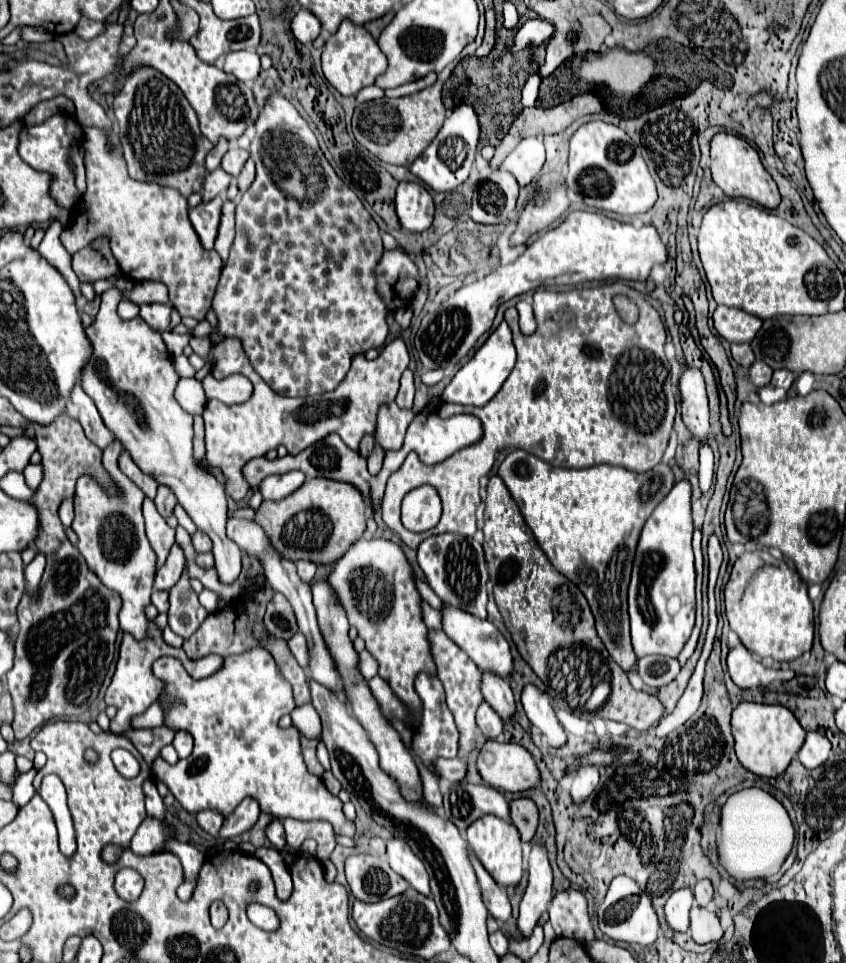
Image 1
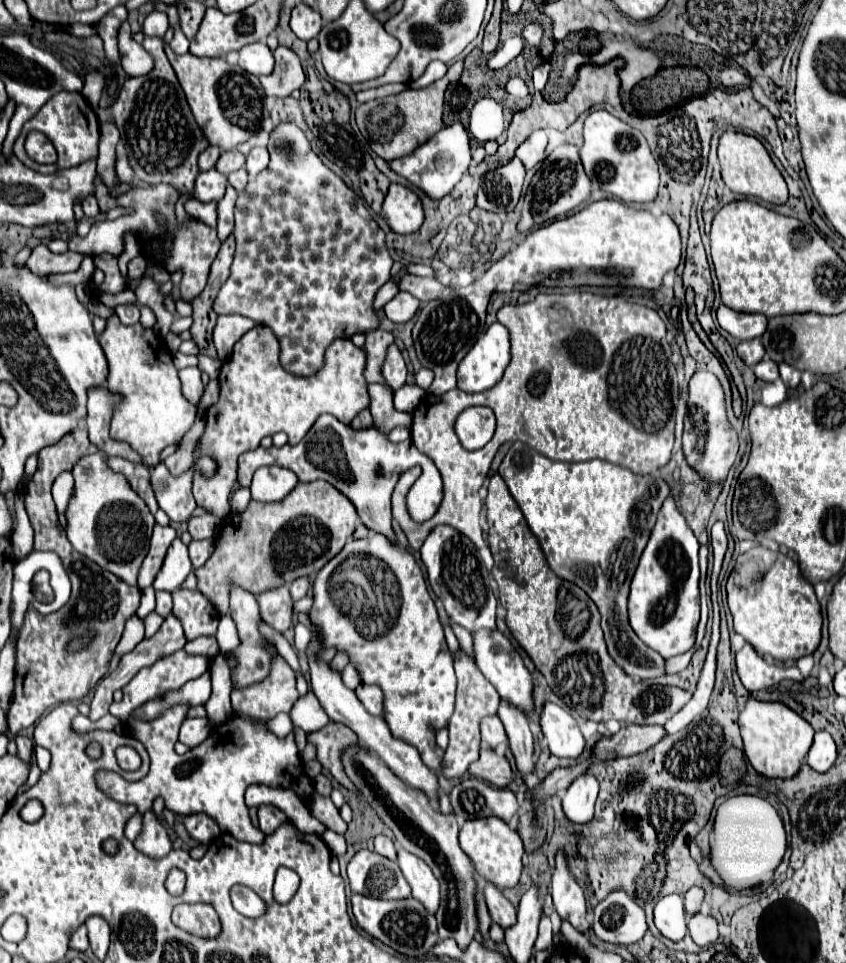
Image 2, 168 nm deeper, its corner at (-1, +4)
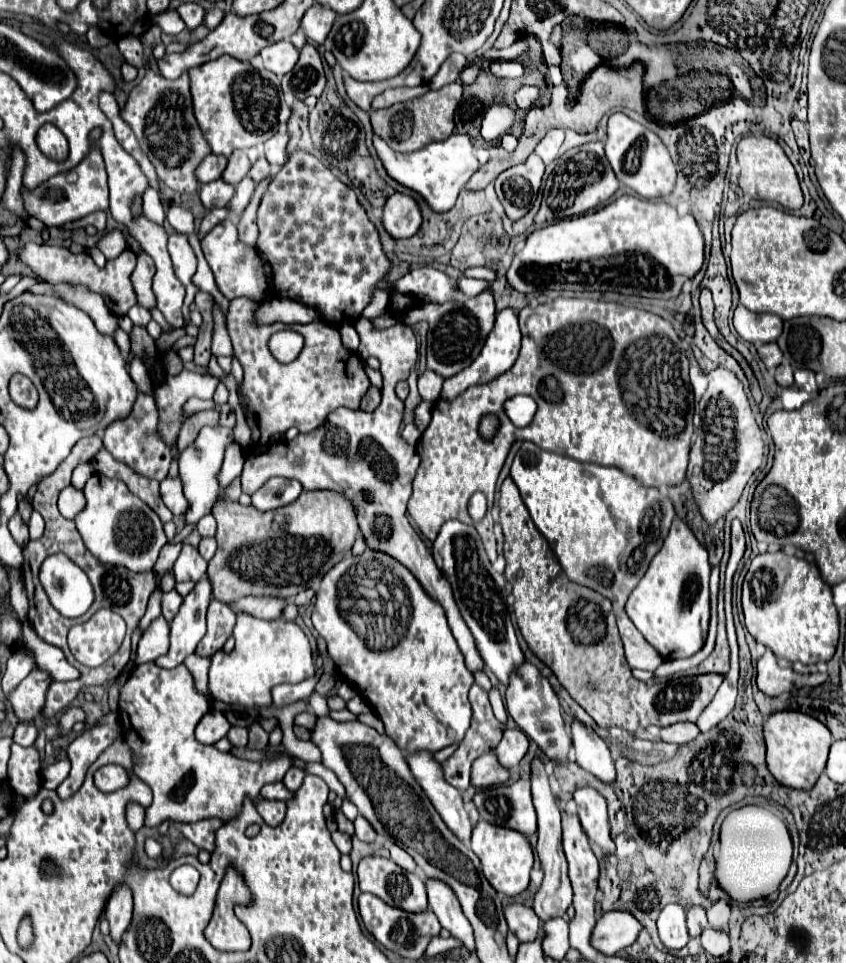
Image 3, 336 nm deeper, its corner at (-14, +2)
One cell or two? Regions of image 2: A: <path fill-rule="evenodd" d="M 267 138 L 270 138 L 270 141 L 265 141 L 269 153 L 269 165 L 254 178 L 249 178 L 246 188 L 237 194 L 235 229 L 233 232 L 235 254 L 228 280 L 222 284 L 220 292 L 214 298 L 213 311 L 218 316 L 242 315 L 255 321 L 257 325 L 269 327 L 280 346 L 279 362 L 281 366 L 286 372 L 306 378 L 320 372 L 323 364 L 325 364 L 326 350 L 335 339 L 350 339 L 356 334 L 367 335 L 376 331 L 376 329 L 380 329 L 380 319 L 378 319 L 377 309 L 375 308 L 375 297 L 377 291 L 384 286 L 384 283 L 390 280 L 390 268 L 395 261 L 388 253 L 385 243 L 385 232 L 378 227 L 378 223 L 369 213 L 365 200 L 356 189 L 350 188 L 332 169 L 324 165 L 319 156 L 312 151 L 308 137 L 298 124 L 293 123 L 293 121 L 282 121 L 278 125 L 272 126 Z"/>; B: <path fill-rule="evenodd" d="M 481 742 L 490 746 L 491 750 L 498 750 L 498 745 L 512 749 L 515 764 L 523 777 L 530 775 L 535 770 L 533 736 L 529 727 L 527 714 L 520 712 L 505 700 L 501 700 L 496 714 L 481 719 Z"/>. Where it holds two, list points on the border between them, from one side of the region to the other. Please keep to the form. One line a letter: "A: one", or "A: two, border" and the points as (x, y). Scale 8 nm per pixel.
A: one
B: two, border (494, 714), (503, 724), (508, 745)

